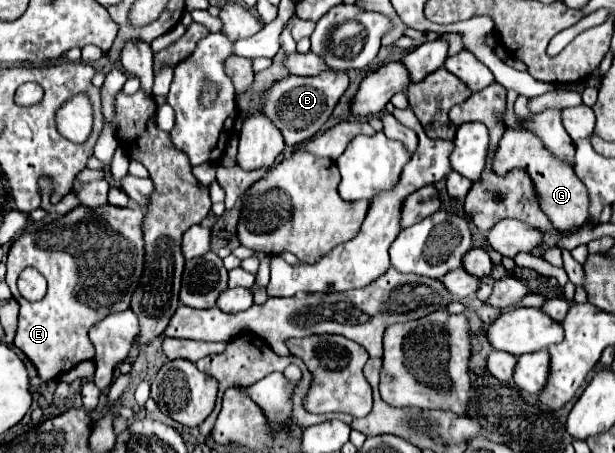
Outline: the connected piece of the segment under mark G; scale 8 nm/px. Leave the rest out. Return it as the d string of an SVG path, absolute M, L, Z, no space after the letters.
M522 126L506 128L500 140L498 152L494 156L496 174L504 176L512 168L524 168L532 176L538 198L540 198L540 206L556 230L562 232L572 226L582 226L586 222L586 218L590 216L588 214L588 206L590 206L588 188L578 180L578 176L574 174L572 166L568 166L568 162L560 162L554 154L548 154L548 150L544 150L544 142L540 142L540 138L532 134L532 130L522 128Z

